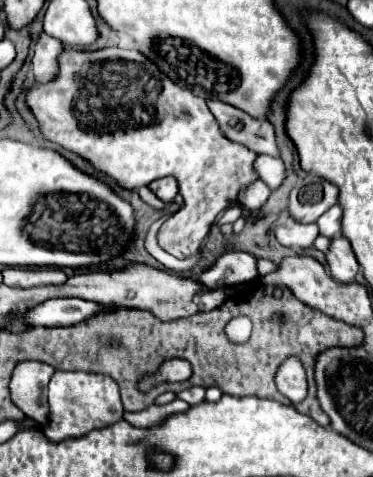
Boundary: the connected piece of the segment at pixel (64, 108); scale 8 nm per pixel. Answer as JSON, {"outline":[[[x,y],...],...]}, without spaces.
{"outline":[[[66,48],[60,56],[56,78],[44,84],[32,84],[26,90],[24,102],[32,116],[38,120],[38,128],[46,140],[78,154],[88,164],[92,164],[94,170],[112,178],[120,188],[138,190],[164,176],[174,176],[178,180],[184,206],[158,230],[158,246],[176,258],[188,258],[196,254],[216,216],[228,206],[238,204],[240,188],[258,178],[252,168],[256,154],[250,152],[246,146],[228,140],[220,132],[202,98],[176,86],[136,50],[102,48],[80,52]]]}

